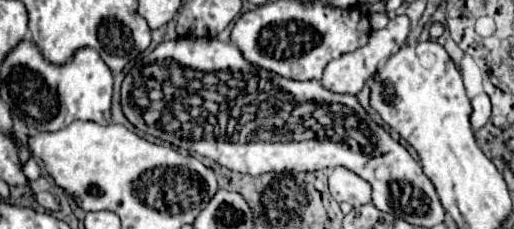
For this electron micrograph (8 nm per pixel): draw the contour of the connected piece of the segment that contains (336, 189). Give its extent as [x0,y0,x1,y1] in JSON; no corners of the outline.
[329,168,371,206]

